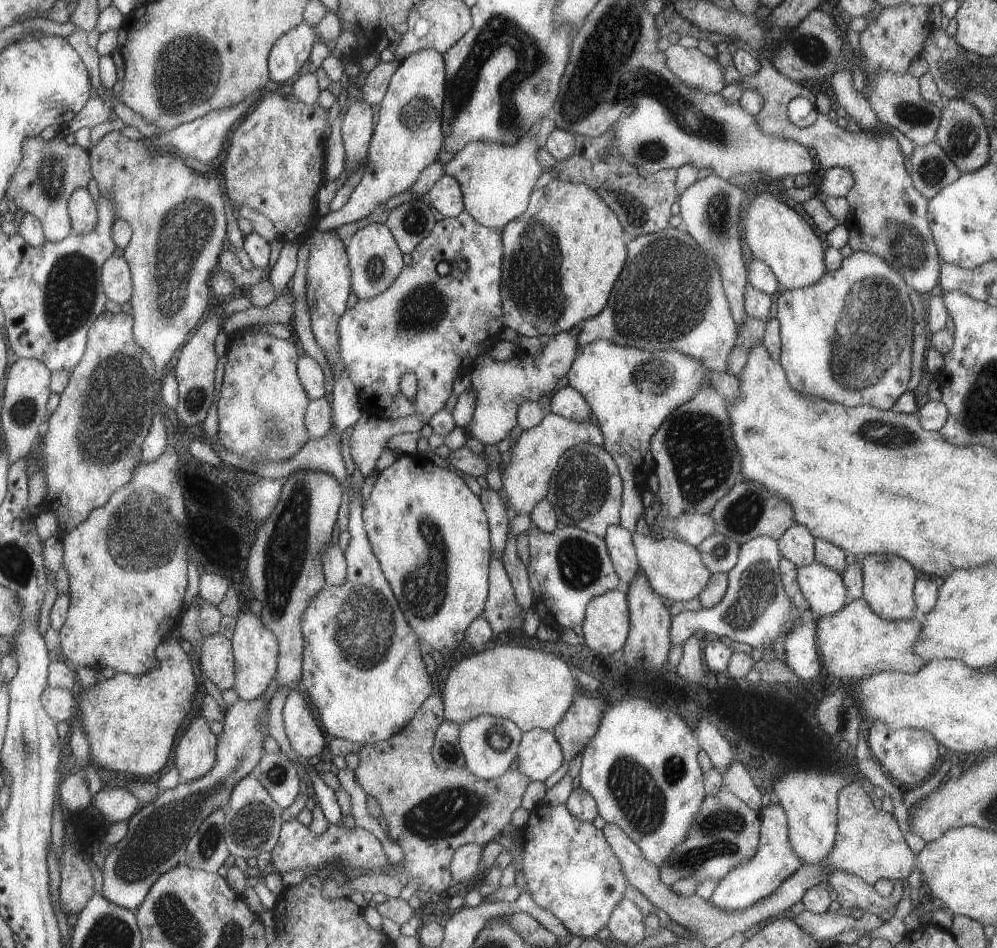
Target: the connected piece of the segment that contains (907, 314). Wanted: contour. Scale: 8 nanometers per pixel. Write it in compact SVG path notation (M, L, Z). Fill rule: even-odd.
M853 251L837 270L825 272L816 283L777 293L773 302L777 307L775 318L780 322L778 362L792 389L847 408L867 405L889 411L895 400L908 390L911 377L914 316L911 316L909 297L900 272L879 255L861 251Z

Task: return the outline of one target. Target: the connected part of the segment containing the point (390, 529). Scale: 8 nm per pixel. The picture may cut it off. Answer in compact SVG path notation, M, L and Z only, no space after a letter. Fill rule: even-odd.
M399 455L379 474L364 509L364 521L374 553L389 579L409 626L433 648L449 654L463 640L463 630L484 612L488 596L489 537L483 503L455 472L436 467L420 455Z

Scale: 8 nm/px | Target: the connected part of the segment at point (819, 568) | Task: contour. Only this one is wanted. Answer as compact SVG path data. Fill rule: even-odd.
M815 560L796 567L796 581L808 608L819 617L836 613L849 601L843 573L839 574Z

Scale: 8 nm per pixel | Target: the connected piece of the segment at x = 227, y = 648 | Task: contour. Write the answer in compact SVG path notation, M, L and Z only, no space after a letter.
M221 634L206 637L199 662L202 672L220 690L234 688L237 669L232 639Z

